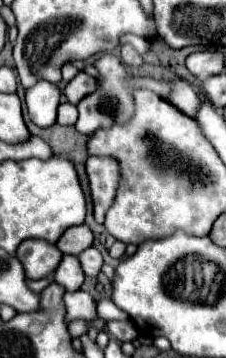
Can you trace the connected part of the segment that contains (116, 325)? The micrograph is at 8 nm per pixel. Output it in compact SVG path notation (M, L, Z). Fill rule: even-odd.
M130 319L128 321L108 321L106 329L118 341L134 341L138 337L138 331L134 323L130 323Z

